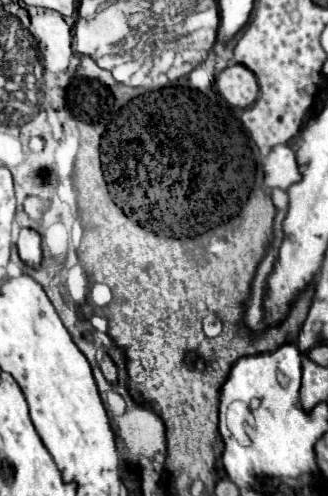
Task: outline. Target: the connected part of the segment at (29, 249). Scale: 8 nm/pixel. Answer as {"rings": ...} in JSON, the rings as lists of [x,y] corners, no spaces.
{"rings":[[[28,228],[20,230],[20,236],[18,236],[16,246],[18,246],[20,258],[22,258],[28,266],[32,266],[32,268],[40,266],[42,250],[40,250],[40,234],[38,234],[38,232],[28,230]]]}

